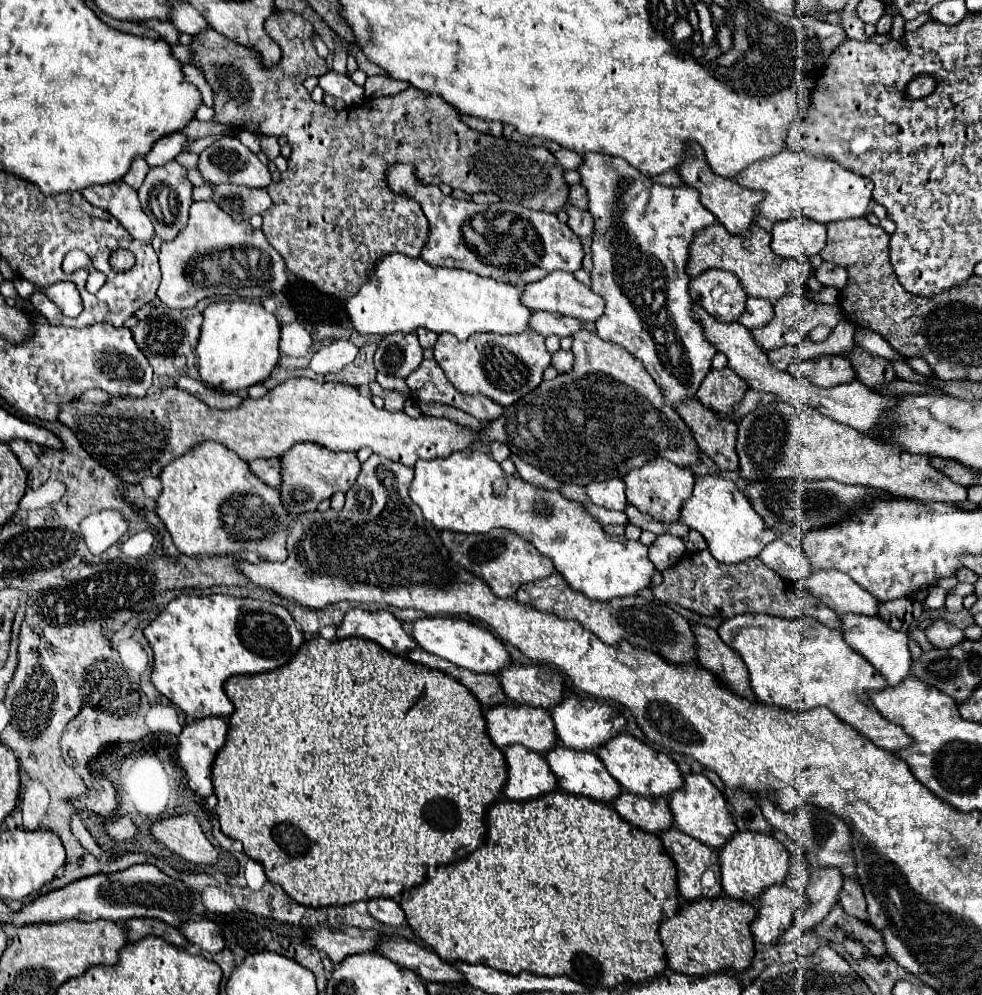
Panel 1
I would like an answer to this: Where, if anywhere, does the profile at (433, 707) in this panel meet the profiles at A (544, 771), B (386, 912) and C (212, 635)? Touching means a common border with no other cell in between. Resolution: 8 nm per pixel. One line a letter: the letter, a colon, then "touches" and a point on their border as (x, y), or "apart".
A: touches (507, 773)
B: touches (384, 897)
C: touches (255, 673)

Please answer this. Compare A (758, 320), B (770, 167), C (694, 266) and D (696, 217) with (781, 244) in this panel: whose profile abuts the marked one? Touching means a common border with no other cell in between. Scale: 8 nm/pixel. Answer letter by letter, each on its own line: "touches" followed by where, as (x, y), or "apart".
A: apart
B: touches (804, 217)
C: touches (779, 255)
D: apart

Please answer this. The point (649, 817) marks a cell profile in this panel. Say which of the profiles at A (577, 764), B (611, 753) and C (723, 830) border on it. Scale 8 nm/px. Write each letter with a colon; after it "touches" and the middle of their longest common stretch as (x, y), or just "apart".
A: touches (616, 796)
B: touches (644, 795)
C: touches (670, 811)

